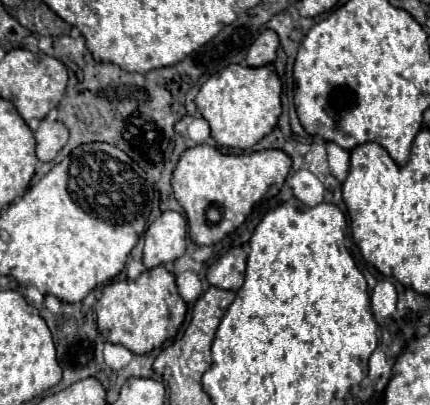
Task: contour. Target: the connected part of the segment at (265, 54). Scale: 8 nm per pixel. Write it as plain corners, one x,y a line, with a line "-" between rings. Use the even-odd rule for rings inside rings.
265,30
249,48
249,54
247,54
247,64
251,68
259,68
259,66
265,66
265,64
271,64
277,56
277,48
279,48
279,38
273,30

